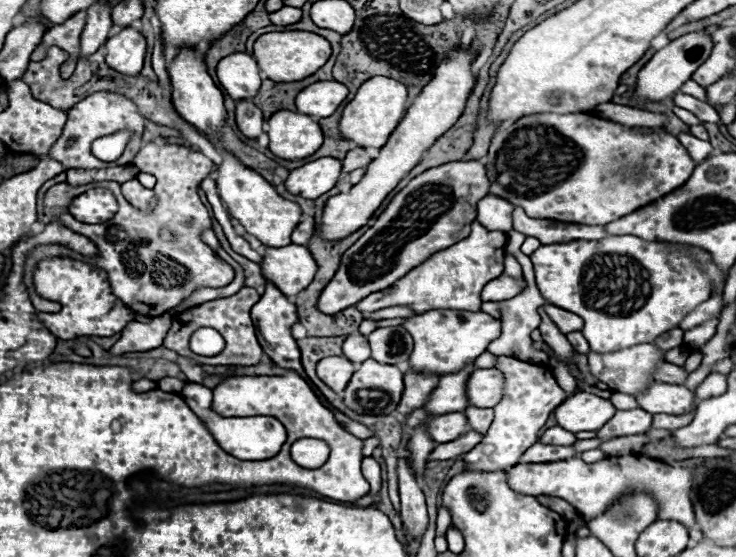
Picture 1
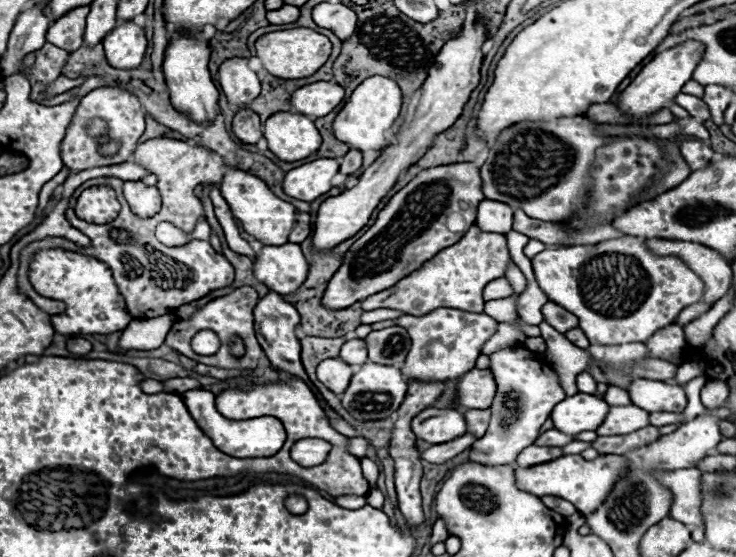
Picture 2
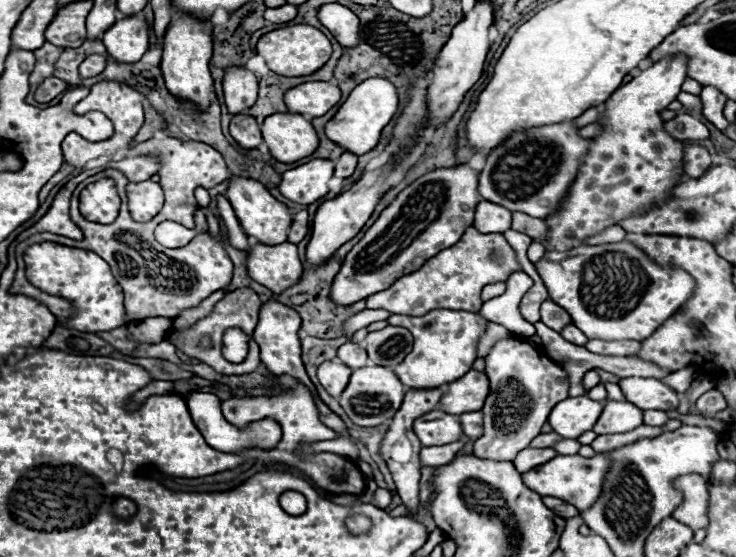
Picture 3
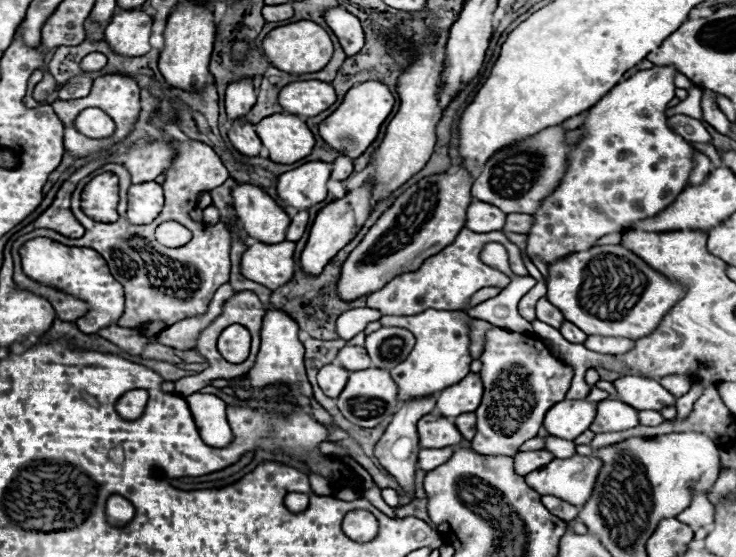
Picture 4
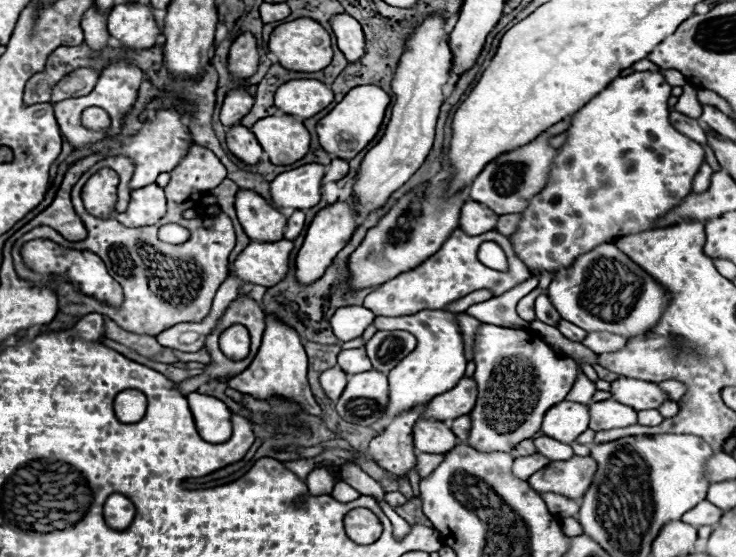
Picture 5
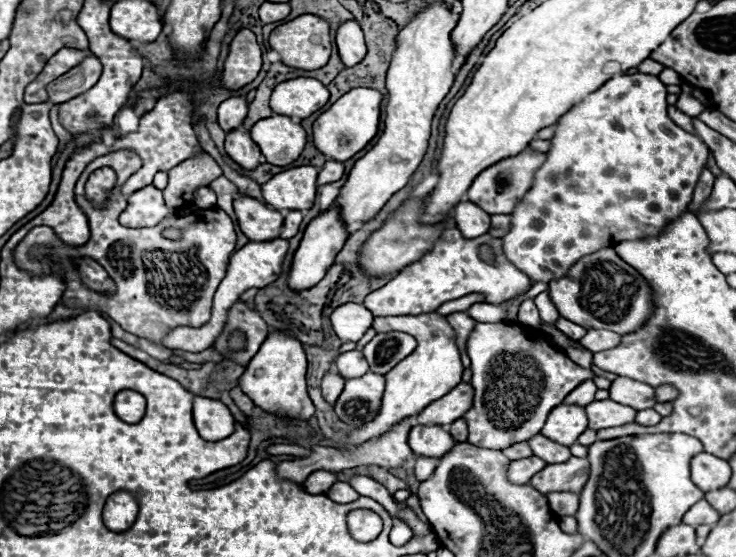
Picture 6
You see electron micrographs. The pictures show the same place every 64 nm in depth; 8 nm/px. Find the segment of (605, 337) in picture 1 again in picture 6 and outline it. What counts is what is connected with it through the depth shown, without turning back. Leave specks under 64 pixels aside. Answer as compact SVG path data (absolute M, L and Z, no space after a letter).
M610 246L588 254L586 258L580 258L566 272L566 276L550 282L548 294L562 318L586 330L604 328L624 336L640 330L654 312L650 284L642 278L642 274L638 274L638 270L618 258L618 254L614 254L614 248Z

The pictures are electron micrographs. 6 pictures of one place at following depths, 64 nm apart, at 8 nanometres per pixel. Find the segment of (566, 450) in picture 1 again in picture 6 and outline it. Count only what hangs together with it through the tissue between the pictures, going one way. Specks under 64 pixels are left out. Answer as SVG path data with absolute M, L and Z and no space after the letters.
M520 458L520 460L512 460L510 468L508 468L508 478L514 484L528 484L528 480L546 466L546 462L542 462L542 458Z

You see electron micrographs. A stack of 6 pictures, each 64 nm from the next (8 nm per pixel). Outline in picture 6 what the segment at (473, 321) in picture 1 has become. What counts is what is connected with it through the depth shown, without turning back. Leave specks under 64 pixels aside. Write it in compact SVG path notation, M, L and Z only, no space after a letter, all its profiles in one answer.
M428 312L428 314L418 314L418 316L378 316L374 318L372 326L376 333L406 332L418 340L418 346L410 356L406 356L402 362L398 362L394 370L386 374L386 392L382 398L382 408L378 412L378 418L354 430L350 438L342 442L344 444L342 448L346 450L352 450L372 438L382 436L402 418L420 414L430 402L434 402L436 398L442 398L454 386L458 386L462 380L462 372L464 372L460 350L456 346L456 334L454 334L454 328L448 324L446 316L440 316L438 312Z

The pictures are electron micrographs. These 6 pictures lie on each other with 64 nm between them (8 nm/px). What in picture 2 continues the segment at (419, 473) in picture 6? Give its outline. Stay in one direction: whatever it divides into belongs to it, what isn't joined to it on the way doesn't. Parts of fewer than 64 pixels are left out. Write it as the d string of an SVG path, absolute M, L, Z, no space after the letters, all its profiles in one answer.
M464 434L464 436L458 436L456 440L452 442L446 442L446 444L436 444L436 446L430 446L422 452L422 460L424 462L430 462L430 464L444 464L448 460L452 460L454 456L458 456L460 452L464 452L466 448L470 448L478 438L474 438L472 434Z

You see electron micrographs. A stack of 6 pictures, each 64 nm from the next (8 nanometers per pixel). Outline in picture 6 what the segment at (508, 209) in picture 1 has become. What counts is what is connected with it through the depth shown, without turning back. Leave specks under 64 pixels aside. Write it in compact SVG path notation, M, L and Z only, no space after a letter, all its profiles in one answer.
M460 202L454 208L454 220L464 238L476 238L490 230L490 214L472 202Z

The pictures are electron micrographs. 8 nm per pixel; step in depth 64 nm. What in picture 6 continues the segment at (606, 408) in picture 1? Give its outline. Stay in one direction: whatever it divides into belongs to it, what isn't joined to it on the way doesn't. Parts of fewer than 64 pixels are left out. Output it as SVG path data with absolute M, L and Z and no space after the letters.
M560 404L548 414L548 420L540 434L544 434L546 438L550 438L558 444L570 446L576 442L576 438L586 428L588 428L588 418L586 418L586 410L582 406Z

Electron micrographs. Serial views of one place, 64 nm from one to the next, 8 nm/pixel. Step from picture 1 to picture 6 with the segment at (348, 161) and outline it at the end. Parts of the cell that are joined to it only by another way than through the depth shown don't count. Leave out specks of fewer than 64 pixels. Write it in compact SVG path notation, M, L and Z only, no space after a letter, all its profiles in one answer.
M328 160L320 174L318 174L318 184L330 184L330 182L336 182L344 176L344 164L342 162L336 162L336 160Z

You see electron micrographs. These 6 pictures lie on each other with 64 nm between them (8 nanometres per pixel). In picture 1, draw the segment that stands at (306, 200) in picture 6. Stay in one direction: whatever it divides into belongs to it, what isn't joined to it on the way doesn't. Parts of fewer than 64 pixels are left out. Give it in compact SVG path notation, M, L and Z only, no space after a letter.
M324 156L292 170L286 180L286 188L292 194L316 200L336 186L340 172L342 172L342 162L332 156Z

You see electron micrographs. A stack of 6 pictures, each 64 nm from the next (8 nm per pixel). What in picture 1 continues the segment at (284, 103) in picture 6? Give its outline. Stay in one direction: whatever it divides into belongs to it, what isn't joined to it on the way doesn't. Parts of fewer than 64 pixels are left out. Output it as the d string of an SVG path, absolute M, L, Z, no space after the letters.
M322 80L306 86L298 98L296 98L296 108L302 114L308 114L316 120L332 116L338 106L348 98L348 86L336 80Z

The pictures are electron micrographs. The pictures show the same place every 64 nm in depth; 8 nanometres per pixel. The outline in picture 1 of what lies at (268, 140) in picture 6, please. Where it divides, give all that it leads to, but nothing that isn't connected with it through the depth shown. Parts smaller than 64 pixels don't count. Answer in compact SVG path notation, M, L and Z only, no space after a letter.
M280 110L268 120L270 150L284 160L312 156L324 142L322 128L308 114Z

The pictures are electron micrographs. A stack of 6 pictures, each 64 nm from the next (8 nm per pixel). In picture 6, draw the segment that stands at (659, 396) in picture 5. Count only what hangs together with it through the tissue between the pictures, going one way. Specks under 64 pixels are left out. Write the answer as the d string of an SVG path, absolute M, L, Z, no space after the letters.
M616 378L610 386L610 398L614 402L634 406L636 410L646 410L656 406L656 390L632 378Z

